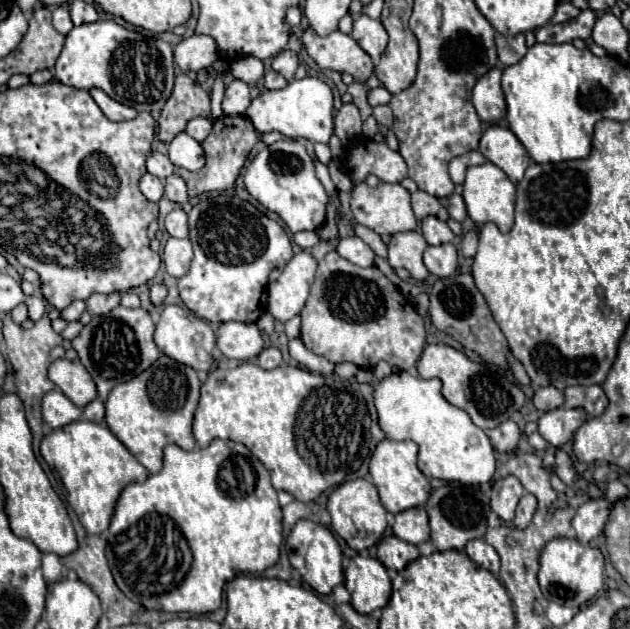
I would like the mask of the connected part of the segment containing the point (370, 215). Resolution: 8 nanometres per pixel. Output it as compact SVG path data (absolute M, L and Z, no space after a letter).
M365 183L357 185L351 197L351 211L357 223L371 227L379 235L393 235L399 231L413 231L417 227L417 219L411 209L409 191L403 189L399 183L381 183L379 187L369 187Z

